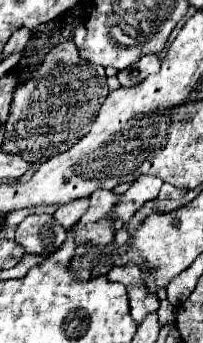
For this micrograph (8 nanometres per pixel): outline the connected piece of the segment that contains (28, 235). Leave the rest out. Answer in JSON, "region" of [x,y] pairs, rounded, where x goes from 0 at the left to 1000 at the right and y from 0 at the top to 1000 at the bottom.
{"region":[[[138,627],[79,668],[79,703],[128,738],[266,738],[305,720],[335,673],[256,627]]]}

